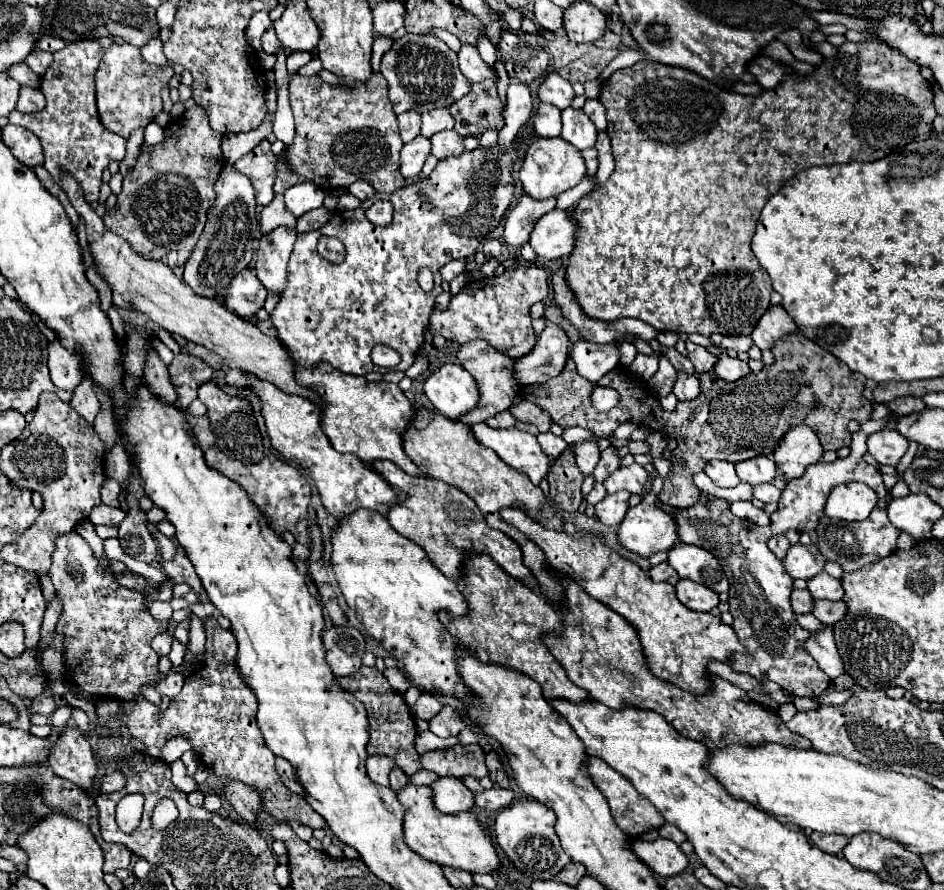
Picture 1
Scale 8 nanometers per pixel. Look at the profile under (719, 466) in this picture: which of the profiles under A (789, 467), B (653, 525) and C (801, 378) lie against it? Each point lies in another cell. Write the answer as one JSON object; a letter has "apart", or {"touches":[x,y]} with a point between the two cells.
{"A":"apart","B":"apart","C":{"touches":[718,459]}}

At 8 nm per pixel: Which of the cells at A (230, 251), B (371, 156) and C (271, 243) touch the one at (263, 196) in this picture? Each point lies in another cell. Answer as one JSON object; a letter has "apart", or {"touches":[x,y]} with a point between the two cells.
{"A":{"touches":[249,179]},"B":{"touches":[275,178]},"C":"apart"}

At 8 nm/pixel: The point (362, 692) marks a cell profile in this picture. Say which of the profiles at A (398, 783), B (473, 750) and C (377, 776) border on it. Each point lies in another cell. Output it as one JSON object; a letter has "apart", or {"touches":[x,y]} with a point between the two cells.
{"A":{"touches":[402,770]},"B":{"touches":[421,762]},"C":{"touches":[386,756]}}

